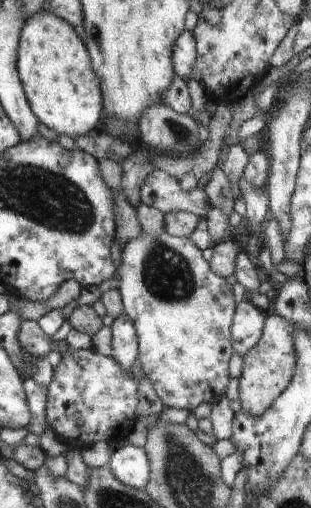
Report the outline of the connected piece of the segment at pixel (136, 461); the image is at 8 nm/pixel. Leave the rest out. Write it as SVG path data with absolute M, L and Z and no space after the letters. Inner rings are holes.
M130 444L115 448L107 468L117 480L141 491L150 479L150 462L143 447Z

